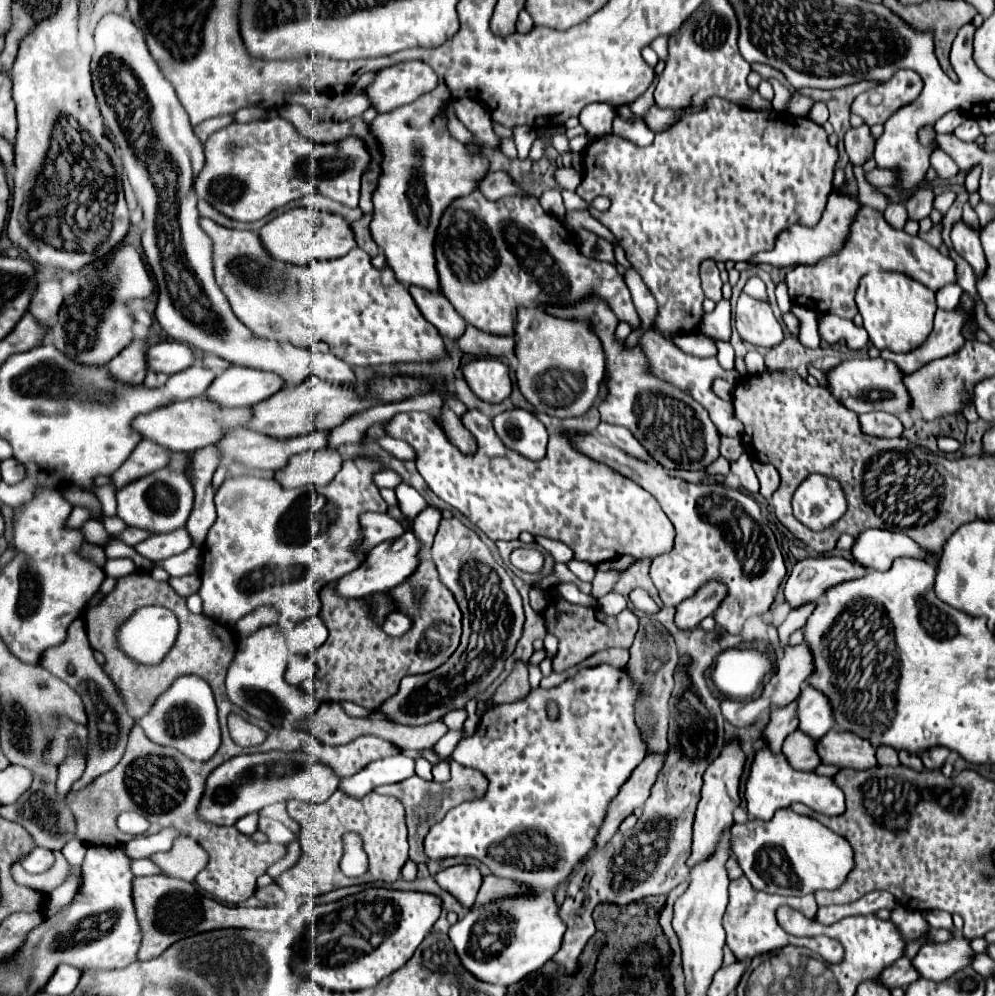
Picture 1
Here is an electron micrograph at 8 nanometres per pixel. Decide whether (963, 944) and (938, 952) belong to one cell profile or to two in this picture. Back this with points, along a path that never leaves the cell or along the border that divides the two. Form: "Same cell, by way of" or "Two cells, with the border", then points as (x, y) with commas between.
Same cell, by way of (950, 949)

